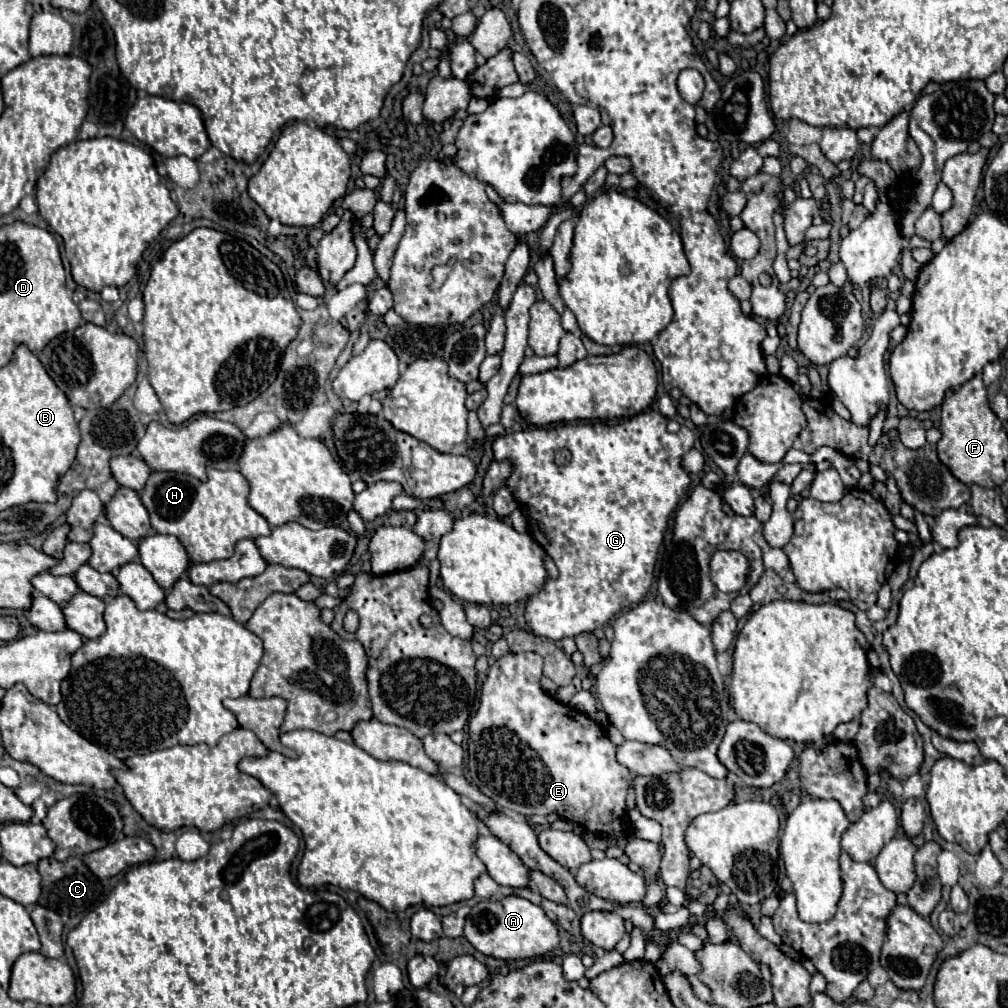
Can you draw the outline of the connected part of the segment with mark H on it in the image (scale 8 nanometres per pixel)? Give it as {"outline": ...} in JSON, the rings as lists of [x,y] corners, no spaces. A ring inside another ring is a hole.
{"outline":[[[208,468],[206,482],[200,482],[190,474],[152,472],[138,496],[146,506],[156,532],[176,536],[192,562],[212,562],[230,558],[238,540],[268,536],[270,532],[268,522],[248,506],[248,490],[250,486],[240,472]]]}

